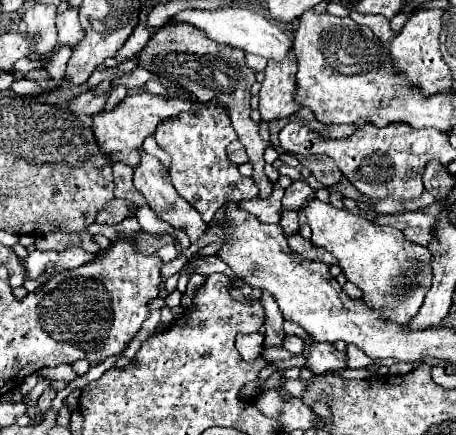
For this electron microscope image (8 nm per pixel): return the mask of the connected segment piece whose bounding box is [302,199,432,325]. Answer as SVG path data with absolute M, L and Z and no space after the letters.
M318 199L308 201L302 211L308 217L314 247L326 249L338 259L346 279L362 289L366 307L380 311L384 319L392 319L392 323L400 325L408 323L408 319L418 313L432 283L432 253L428 247L408 243L396 227L376 225L364 215L350 213L348 209L336 209L334 205Z

